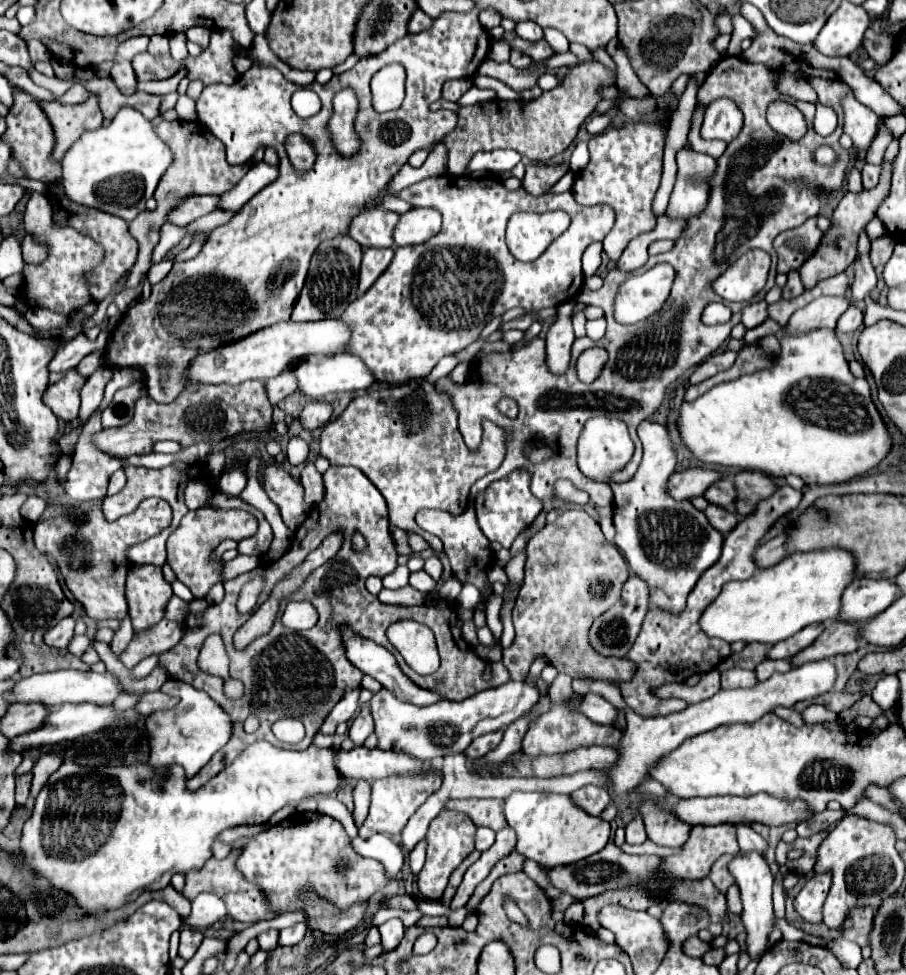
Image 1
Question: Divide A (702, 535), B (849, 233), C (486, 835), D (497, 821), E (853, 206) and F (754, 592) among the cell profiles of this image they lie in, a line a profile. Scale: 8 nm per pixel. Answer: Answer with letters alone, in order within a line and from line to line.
A
B E
C
D
F

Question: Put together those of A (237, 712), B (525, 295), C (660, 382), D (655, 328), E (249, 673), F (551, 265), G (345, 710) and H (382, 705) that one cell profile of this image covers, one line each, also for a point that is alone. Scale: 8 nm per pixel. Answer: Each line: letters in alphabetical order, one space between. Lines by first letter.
A E
B F
C D
G
H

